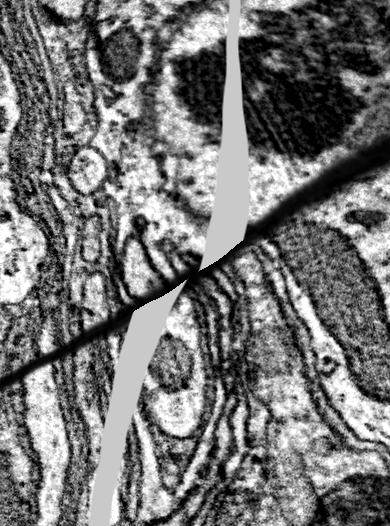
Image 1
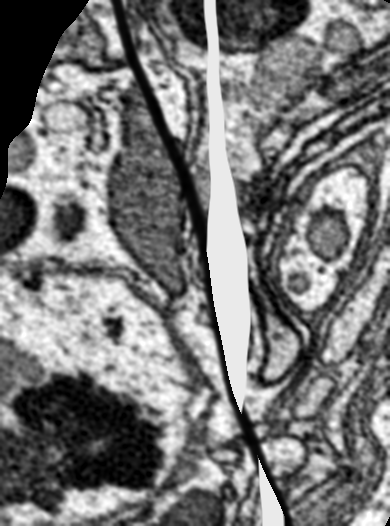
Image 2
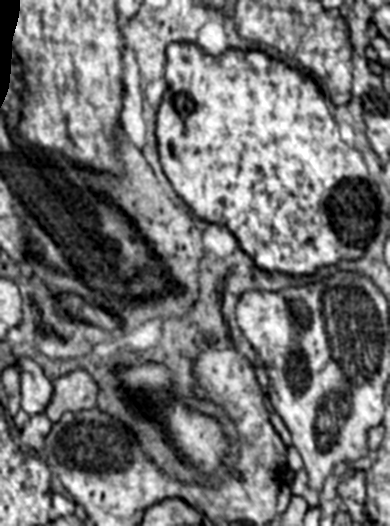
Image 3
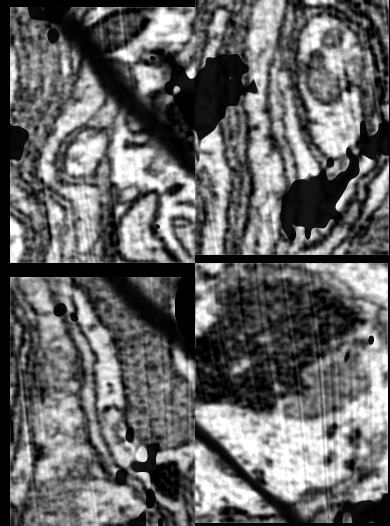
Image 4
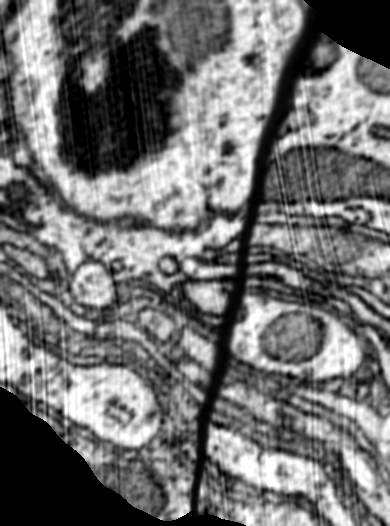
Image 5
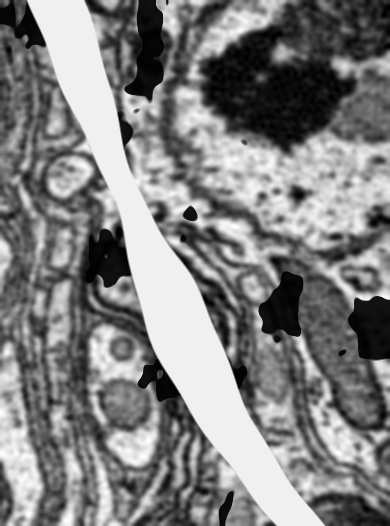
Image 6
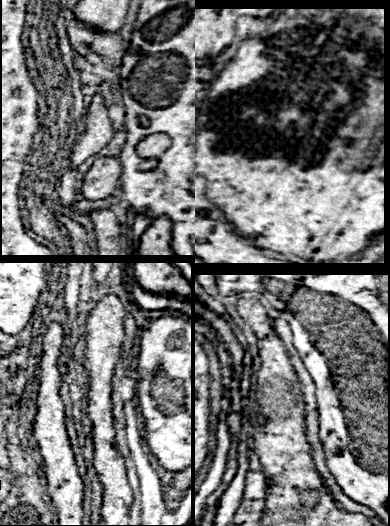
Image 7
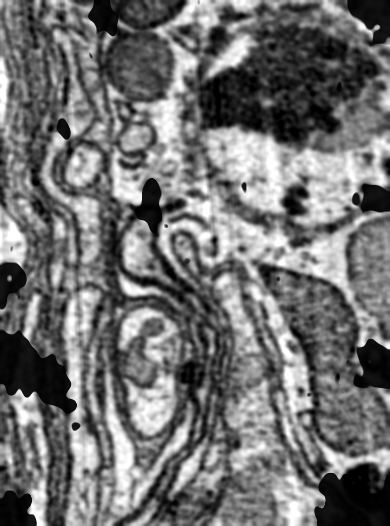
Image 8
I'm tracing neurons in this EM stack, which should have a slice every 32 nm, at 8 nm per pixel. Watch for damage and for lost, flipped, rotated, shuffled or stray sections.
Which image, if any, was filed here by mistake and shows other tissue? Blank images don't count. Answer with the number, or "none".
3

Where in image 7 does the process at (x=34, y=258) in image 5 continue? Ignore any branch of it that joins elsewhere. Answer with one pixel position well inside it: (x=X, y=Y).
(x=97, y=135)

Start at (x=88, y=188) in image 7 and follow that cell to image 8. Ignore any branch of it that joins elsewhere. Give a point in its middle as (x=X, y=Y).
(x=82, y=168)

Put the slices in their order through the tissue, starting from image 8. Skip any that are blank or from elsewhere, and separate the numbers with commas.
8, 4, 7, 2, 1, 6, 5

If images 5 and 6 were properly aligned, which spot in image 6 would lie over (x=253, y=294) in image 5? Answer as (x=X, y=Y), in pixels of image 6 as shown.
(x=146, y=356)

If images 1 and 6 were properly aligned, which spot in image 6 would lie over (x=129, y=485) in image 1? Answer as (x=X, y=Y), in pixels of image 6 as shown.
(x=83, y=509)

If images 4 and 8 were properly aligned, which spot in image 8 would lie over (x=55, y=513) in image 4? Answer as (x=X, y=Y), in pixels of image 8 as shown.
(x=253, y=502)

